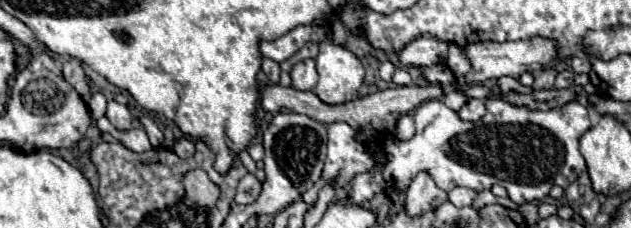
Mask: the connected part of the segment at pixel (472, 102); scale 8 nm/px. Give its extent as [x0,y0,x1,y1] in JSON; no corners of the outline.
[459,99,485,121]

